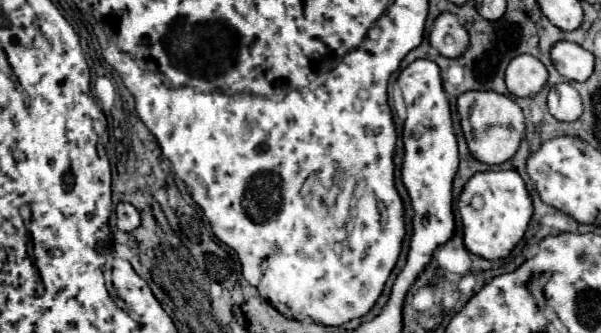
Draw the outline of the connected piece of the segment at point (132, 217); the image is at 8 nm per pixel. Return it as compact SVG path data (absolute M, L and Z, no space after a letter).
M127 202L117 204L117 228L119 230L133 232L139 224L141 224L141 216L131 204L127 204Z

